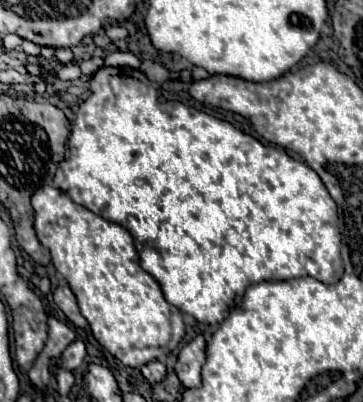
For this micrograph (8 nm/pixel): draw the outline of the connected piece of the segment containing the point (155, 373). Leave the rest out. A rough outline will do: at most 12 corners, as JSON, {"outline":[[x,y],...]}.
{"outline":[[151,361],[141,367],[147,383],[159,383],[165,379],[165,365]]}

